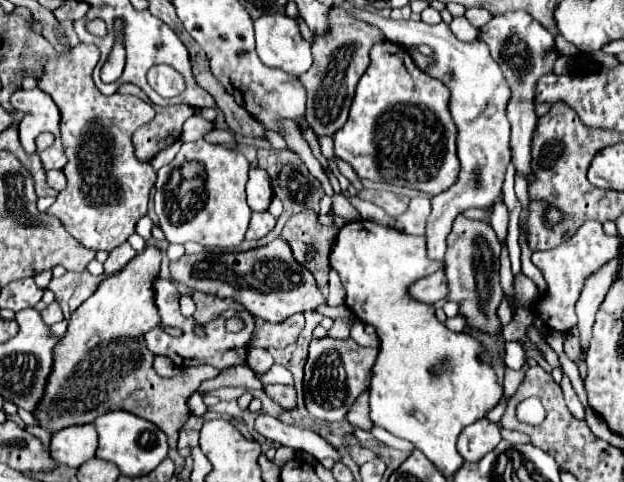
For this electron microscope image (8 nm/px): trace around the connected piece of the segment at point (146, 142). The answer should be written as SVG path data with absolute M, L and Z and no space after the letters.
M173 105L173 107L155 107L155 121L133 133L133 147L139 161L151 161L153 155L181 137L183 123L195 113L191 107Z

